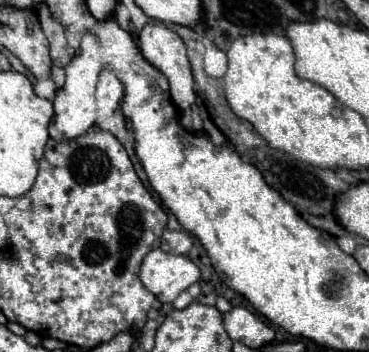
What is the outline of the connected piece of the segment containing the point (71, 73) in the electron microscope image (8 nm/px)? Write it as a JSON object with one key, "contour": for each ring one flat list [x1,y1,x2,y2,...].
{"contour":[[84,32,82,36,82,44,80,44,80,54,72,56,72,60,68,62,68,66,64,66,66,70,66,80,64,86,60,90,56,90,54,96,54,122,50,128,50,138,52,140,74,140,82,134,86,134,94,124,96,124,96,82,98,82,98,74,102,70,102,62,98,60,96,54,98,42,96,36,90,32]]}

